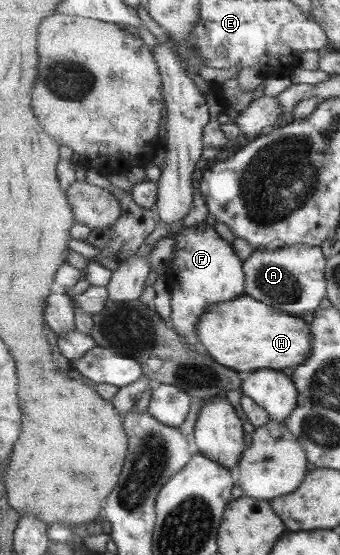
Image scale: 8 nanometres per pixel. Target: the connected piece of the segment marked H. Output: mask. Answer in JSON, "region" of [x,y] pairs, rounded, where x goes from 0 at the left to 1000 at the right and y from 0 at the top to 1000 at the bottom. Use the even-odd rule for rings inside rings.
{"region":[[[732,532],[635,546],[585,577],[585,607],[618,641],[694,670],[797,665],[832,668],[894,656],[921,640],[915,584]]]}

